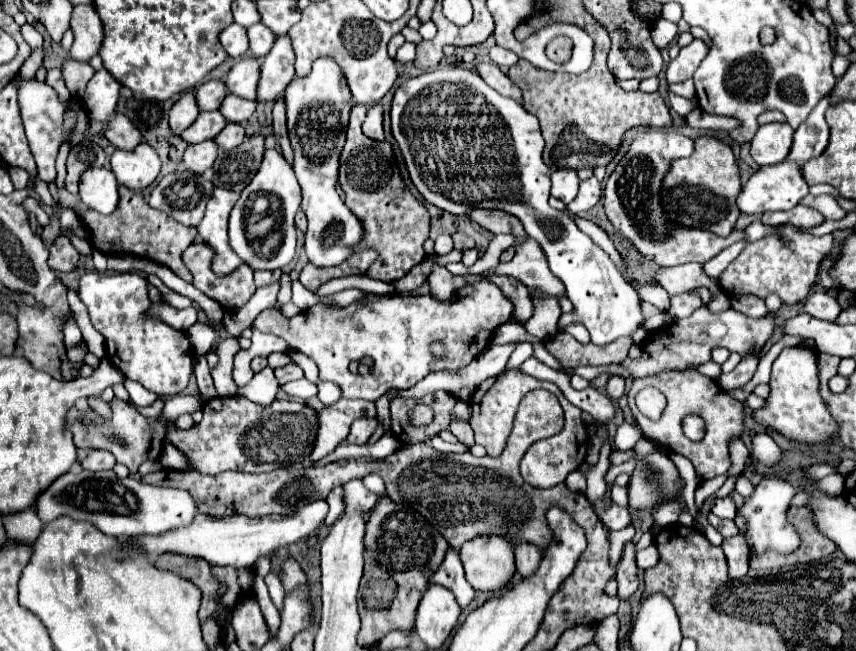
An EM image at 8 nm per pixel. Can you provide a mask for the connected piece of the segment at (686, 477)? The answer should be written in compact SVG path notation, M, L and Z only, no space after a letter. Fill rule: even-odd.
M671 453L670 458L678 468L681 478L685 482L681 493L684 502L686 502L686 506L688 506L688 512L690 512L690 514L692 514L692 518L694 518L694 528L696 528L698 532L702 532L702 534L704 534L702 524L696 520L698 508L696 508L695 504L695 490L698 486L698 477L696 475L694 466L690 460L680 454Z

